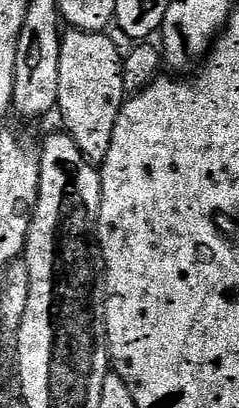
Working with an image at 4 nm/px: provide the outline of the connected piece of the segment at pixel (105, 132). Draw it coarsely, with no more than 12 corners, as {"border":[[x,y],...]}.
{"border":[[106,32],[59,42],[62,128],[102,166],[125,104]]}

